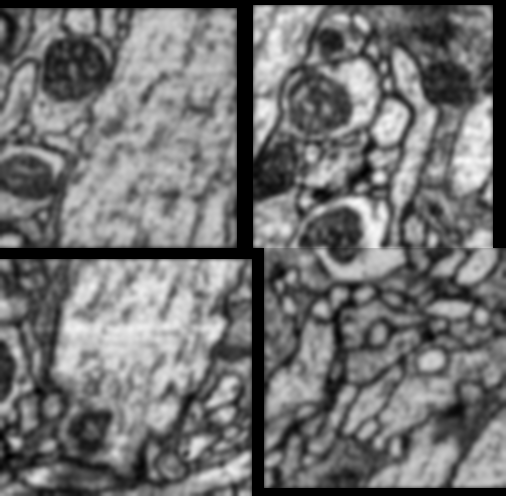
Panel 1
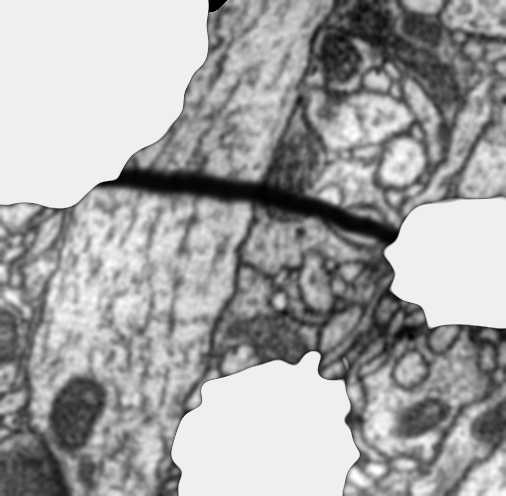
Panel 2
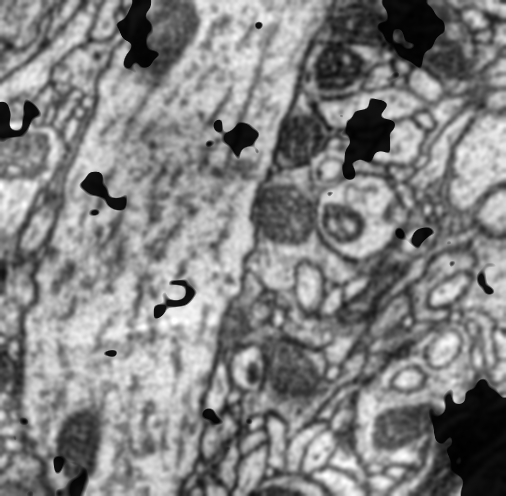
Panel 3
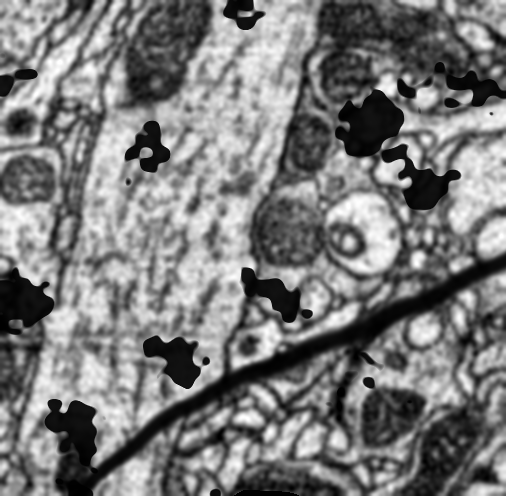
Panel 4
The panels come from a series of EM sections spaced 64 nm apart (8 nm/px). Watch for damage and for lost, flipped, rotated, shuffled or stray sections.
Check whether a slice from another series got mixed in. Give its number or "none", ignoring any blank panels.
none

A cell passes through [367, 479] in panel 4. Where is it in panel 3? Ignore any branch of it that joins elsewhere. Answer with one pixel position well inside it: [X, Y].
[347, 461]

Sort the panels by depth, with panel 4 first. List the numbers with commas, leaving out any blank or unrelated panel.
4, 3, 2, 1

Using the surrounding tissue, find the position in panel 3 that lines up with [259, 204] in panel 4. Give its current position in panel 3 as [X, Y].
[256, 186]

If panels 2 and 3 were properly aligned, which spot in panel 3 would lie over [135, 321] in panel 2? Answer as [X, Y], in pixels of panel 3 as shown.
[134, 330]

